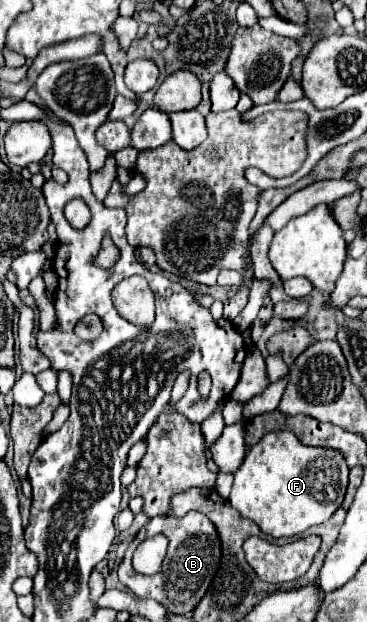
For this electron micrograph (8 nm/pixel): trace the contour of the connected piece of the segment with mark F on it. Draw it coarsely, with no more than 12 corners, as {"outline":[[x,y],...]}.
{"outline":[[290,432],[254,444],[230,504],[272,538],[324,524],[348,466]]}

